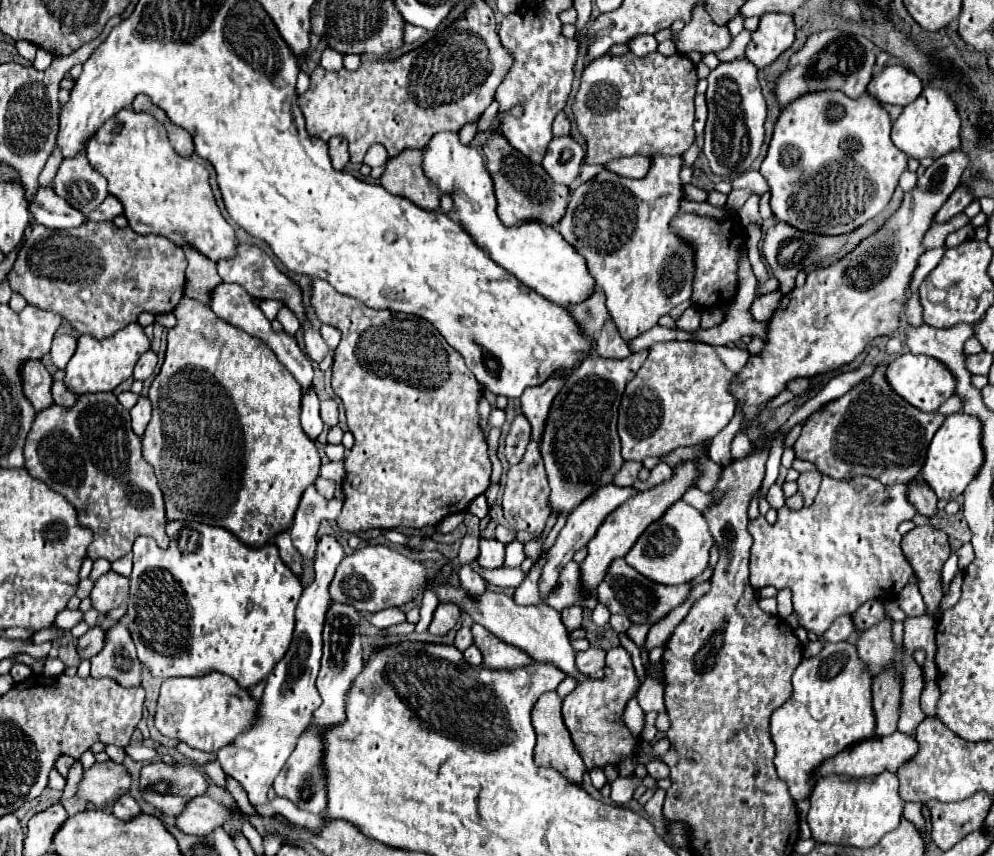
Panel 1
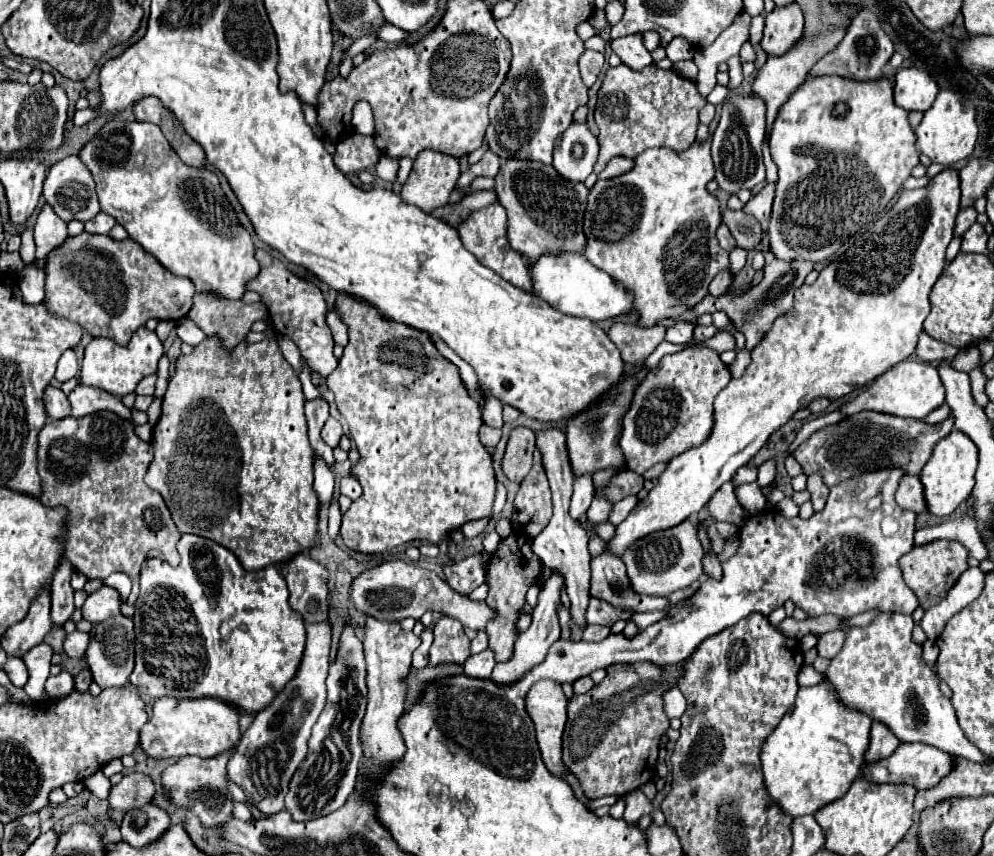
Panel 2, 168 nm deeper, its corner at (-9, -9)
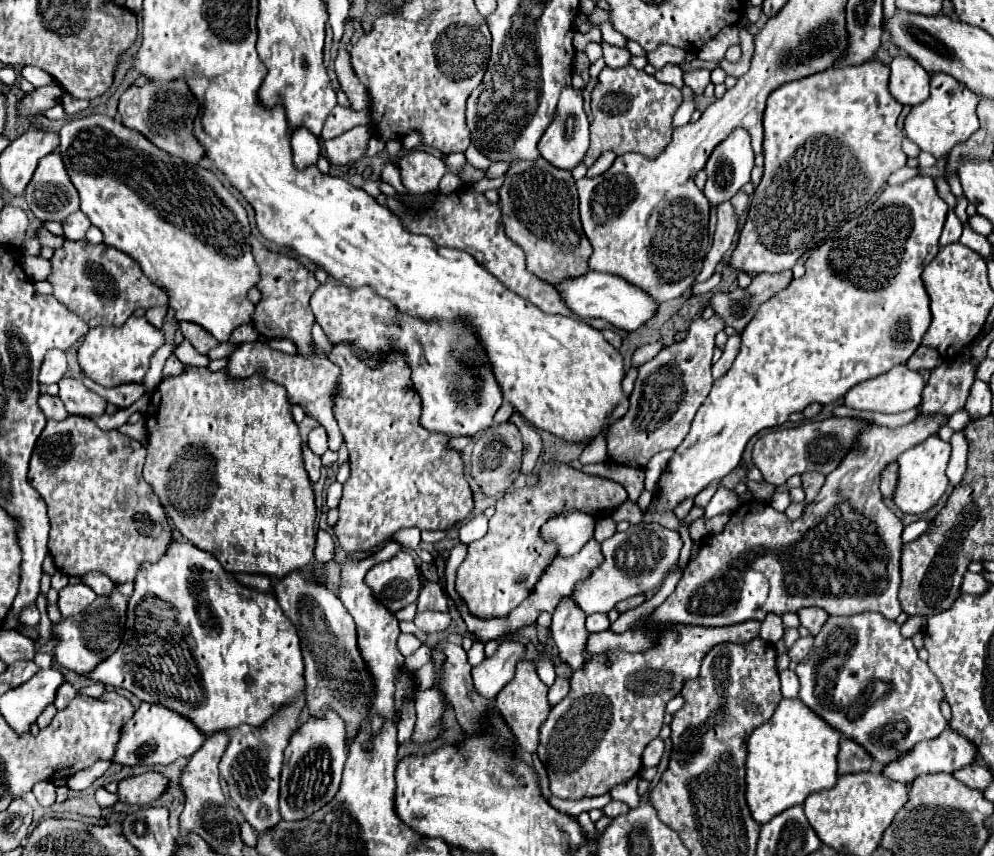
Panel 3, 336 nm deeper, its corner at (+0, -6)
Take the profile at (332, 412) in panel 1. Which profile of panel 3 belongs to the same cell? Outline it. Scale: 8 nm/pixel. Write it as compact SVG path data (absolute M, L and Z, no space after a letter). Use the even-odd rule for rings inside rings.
M315 426L311 432L309 432L309 448L313 450L313 454L317 456L323 456L323 452L327 450L327 434L321 426Z

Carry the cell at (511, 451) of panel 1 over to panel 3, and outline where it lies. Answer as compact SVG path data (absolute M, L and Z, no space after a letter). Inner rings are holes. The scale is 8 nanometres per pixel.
M505 422L505 424L493 424L487 432L483 432L475 440L475 448L471 452L471 476L477 480L481 492L485 496L497 496L503 494L519 476L521 468L521 434L515 424Z

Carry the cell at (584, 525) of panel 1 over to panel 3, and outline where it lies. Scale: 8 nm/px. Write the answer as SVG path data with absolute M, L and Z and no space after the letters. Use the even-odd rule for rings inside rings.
M503 642L491 658L473 666L473 688L477 694L493 700L499 690L513 678L515 666L523 660L525 648L519 642Z

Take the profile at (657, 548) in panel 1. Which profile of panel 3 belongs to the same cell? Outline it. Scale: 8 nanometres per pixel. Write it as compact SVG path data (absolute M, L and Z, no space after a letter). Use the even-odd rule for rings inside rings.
M641 522L631 524L625 532L615 532L609 540L601 544L603 550L603 564L597 566L585 580L577 582L571 600L585 612L609 612L617 602L627 600L637 594L647 594L653 588L657 588L667 572L671 572L679 562L679 550L683 542L679 538L679 532L667 530L653 522Z

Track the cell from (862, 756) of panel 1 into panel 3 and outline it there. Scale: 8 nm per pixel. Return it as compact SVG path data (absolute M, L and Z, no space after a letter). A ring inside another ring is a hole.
M947 726L943 730L943 734L939 734L933 740L923 740L915 746L915 750L911 750L911 754L905 754L905 758L901 758L899 762L895 762L895 766L887 766L887 770L883 770L883 774L891 780L899 780L901 784L911 784L913 778L917 778L919 774L935 774L935 772L955 772L959 768L965 768L967 764L973 764L977 756L977 748L973 742L969 742L967 738L963 738L961 734L957 734L951 726Z

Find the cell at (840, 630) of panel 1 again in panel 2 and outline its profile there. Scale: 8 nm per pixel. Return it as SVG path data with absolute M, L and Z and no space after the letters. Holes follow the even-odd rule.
M828 631L824 635L820 635L818 639L818 655L820 657L836 657L836 653L840 653L842 645L844 645L844 637L846 631Z

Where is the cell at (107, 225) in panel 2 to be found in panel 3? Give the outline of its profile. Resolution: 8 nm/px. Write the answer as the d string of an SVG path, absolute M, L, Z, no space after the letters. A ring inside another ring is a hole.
M77 210L63 220L63 238L67 238L67 240L79 240L81 238L83 240L83 234L87 232L89 226L91 224L87 222L87 216L81 214L81 210Z

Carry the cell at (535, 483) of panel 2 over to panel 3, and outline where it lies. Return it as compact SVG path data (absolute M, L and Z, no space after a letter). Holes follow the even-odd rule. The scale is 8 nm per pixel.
M513 412L513 416L509 420L519 428L521 436L523 436L523 466L521 466L521 472L529 474L533 470L533 466L537 464L537 458L539 458L539 452L541 452L541 436L523 416L519 416L519 412Z

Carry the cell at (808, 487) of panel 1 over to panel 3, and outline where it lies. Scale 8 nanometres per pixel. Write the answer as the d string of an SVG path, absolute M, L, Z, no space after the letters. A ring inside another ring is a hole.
M807 472L807 474L801 474L801 480L803 480L803 490L805 490L805 502L807 504L811 504L813 502L813 498L817 496L817 492L819 492L819 488L823 486L823 482L825 482L825 474L821 474L821 472Z

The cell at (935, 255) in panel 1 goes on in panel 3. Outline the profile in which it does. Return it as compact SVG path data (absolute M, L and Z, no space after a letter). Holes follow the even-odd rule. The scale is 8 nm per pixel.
M953 210L947 212L947 220L945 220L945 226L943 226L943 234L941 234L941 246L947 246L951 242L957 242L959 236L961 236L961 220L957 218L957 214Z

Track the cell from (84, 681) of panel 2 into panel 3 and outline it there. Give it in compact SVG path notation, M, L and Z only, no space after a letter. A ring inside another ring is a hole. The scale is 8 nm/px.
M65 682L65 684L59 688L59 692L57 692L57 698L55 698L53 706L55 706L57 710L63 710L63 708L67 708L67 704L69 704L75 696L77 696L75 688L73 688L69 682Z

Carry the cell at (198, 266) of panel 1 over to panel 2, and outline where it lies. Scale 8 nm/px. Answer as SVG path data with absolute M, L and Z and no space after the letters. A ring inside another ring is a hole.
M200 291L194 295L188 317L206 335L220 335L224 345L232 349L232 345L238 345L248 335L254 321L268 319L268 307L264 303L244 305L242 301L230 301L216 293Z

